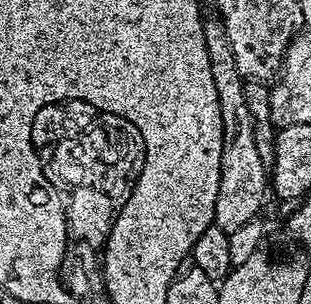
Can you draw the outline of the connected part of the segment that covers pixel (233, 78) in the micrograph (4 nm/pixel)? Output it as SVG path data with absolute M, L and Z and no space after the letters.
M207 17L203 21L203 32L205 49L209 49L209 69L213 72L213 85L217 85L217 101L223 126L221 185L217 191L214 226L230 233L257 219L257 213L262 209L267 195L269 199L269 168L261 165L257 141L253 141L255 122L249 113L249 105L245 105L245 80L237 69L237 61L229 45L227 27L220 18Z

